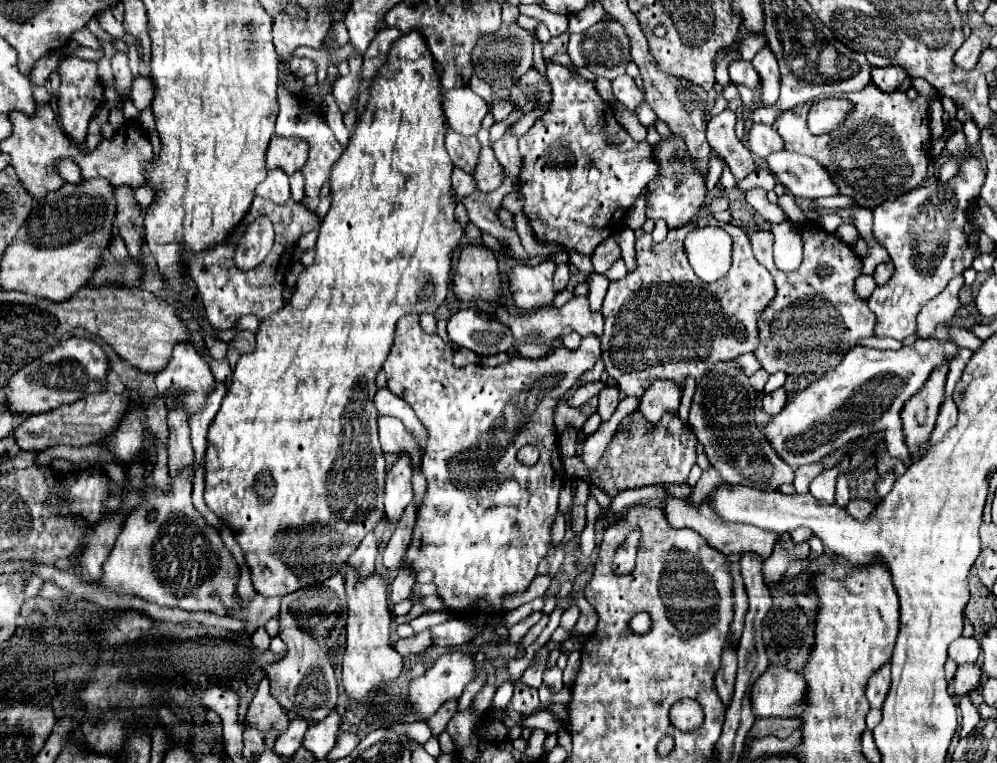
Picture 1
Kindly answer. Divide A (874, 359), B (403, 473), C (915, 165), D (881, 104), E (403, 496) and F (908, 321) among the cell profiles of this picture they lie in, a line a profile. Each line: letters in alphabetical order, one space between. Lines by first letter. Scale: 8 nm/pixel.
A
B E
C D
F

